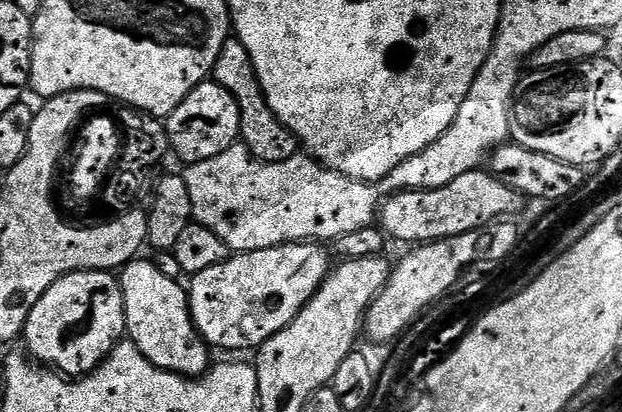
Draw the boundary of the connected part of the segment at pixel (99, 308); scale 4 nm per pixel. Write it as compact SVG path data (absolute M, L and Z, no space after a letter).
M82 269L52 283L32 307L24 330L29 356L71 379L96 369L126 336L122 282L113 272L101 269Z

